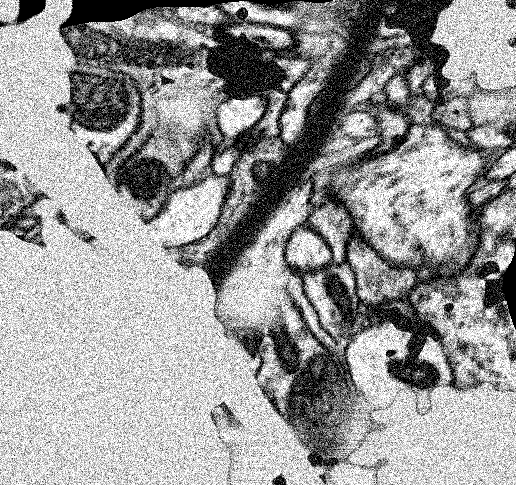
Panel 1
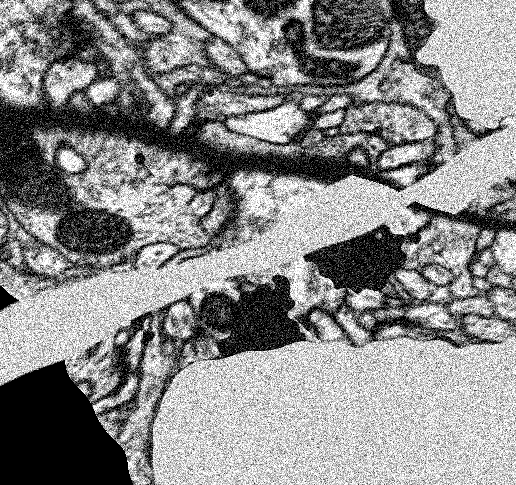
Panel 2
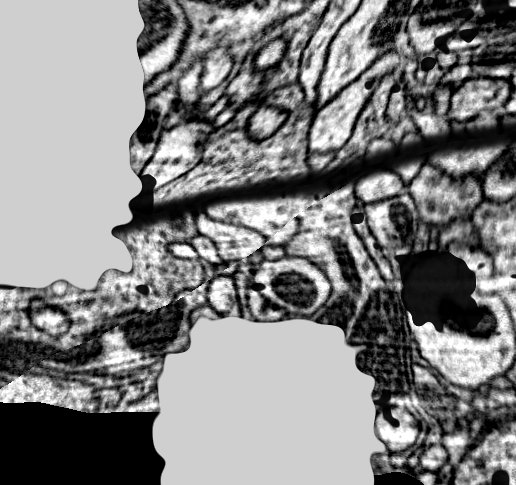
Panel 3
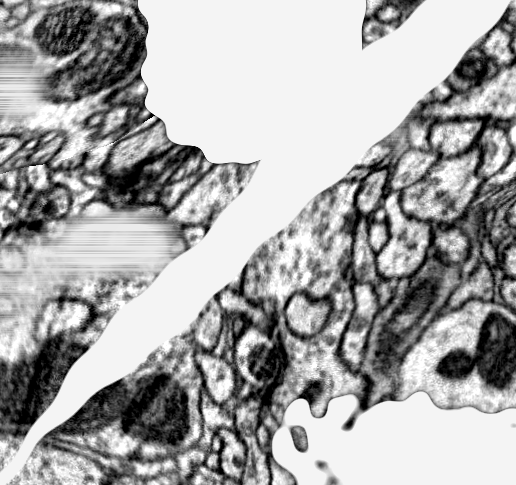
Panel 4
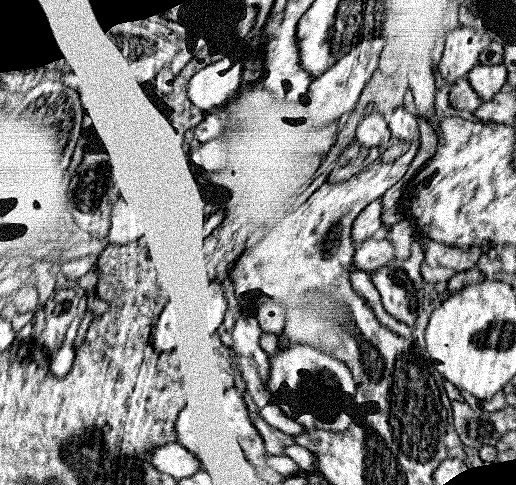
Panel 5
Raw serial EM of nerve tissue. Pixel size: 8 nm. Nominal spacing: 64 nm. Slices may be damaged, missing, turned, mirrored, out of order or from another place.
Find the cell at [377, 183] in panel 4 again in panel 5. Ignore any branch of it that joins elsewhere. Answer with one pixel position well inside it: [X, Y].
[370, 221]

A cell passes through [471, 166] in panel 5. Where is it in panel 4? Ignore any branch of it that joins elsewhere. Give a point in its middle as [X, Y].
[440, 200]

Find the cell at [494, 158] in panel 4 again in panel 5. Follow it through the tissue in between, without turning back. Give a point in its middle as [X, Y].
[463, 97]

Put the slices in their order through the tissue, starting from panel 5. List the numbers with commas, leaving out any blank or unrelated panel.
5, 1, 3, 2, 4

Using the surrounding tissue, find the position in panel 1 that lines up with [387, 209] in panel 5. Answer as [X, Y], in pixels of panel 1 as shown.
[321, 195]

